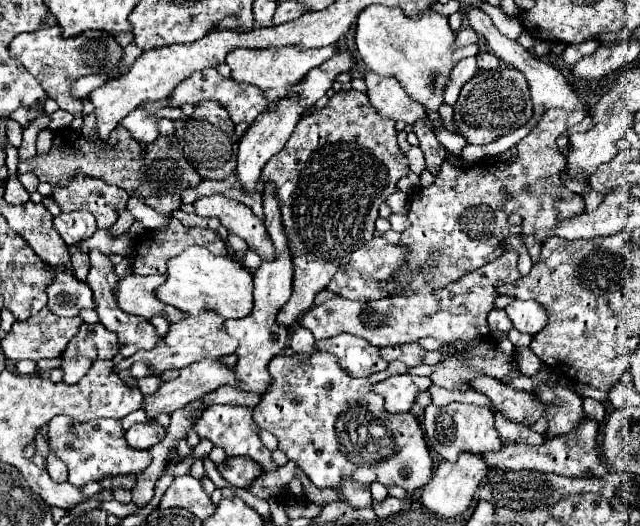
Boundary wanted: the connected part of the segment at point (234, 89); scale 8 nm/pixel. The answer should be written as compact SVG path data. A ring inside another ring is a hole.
M206 69L206 71L196 71L194 75L190 75L186 81L182 81L168 97L166 97L166 105L168 107L182 107L186 103L190 105L200 105L204 101L218 101L230 115L230 119L234 121L234 125L246 121L248 125L254 123L262 113L270 111L274 107L274 101L270 101L258 87L254 85L246 85L246 83L236 83L232 79L222 77L216 69Z

